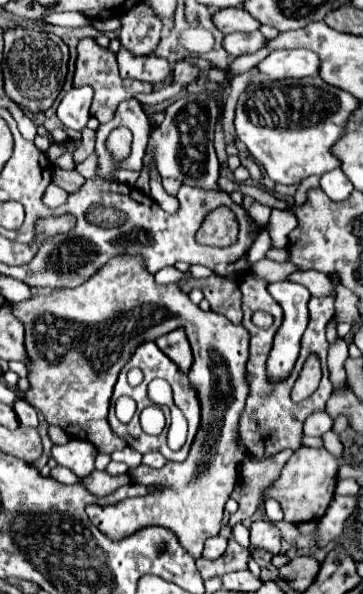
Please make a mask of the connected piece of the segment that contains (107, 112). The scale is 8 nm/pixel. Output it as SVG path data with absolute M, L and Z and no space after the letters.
M81 39L77 45L77 60L75 63L75 72L73 77L73 87L83 87L89 85L93 87L95 95L91 104L91 115L99 119L99 123L109 123L117 111L117 105L121 101L133 99L137 93L151 93L153 87L147 87L151 83L139 83L131 79L121 79L119 69L117 69L116 54L111 53L109 49L103 49L97 45L95 39Z

